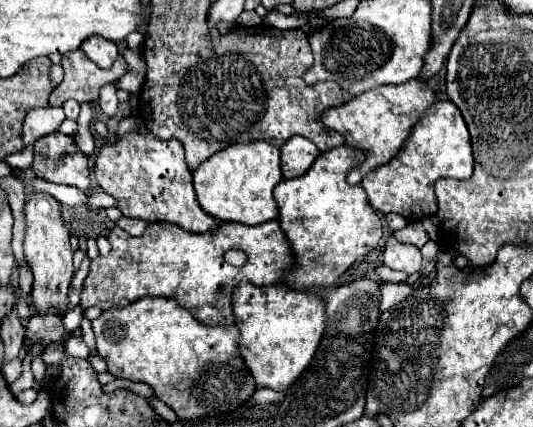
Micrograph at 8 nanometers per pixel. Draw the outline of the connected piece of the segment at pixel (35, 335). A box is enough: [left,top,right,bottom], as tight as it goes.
[25,307,65,345]

